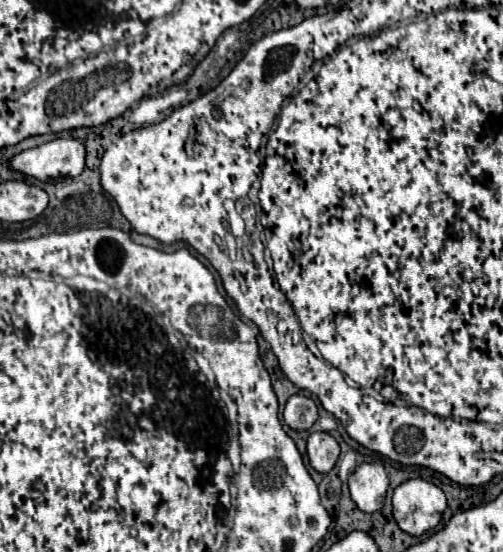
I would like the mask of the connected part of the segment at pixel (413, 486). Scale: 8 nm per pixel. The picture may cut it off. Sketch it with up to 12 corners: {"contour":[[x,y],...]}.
{"contour":[[421,478],[393,490],[393,518],[411,536],[435,528],[443,490]]}

